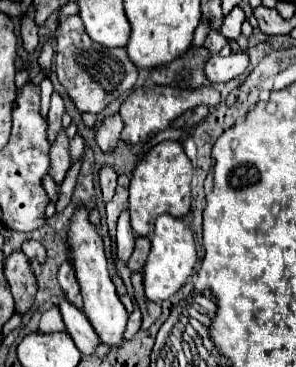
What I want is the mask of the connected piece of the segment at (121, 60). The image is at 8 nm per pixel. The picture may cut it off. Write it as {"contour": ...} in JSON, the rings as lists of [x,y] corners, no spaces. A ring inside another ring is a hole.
{"contour":[[[79,16],[59,20],[55,40],[57,40],[57,52],[55,52],[57,76],[59,82],[67,88],[69,96],[73,98],[77,110],[97,114],[115,98],[133,90],[137,82],[137,68],[133,68],[133,62],[129,60],[125,48],[105,48],[101,44],[95,44],[87,36]]]}

